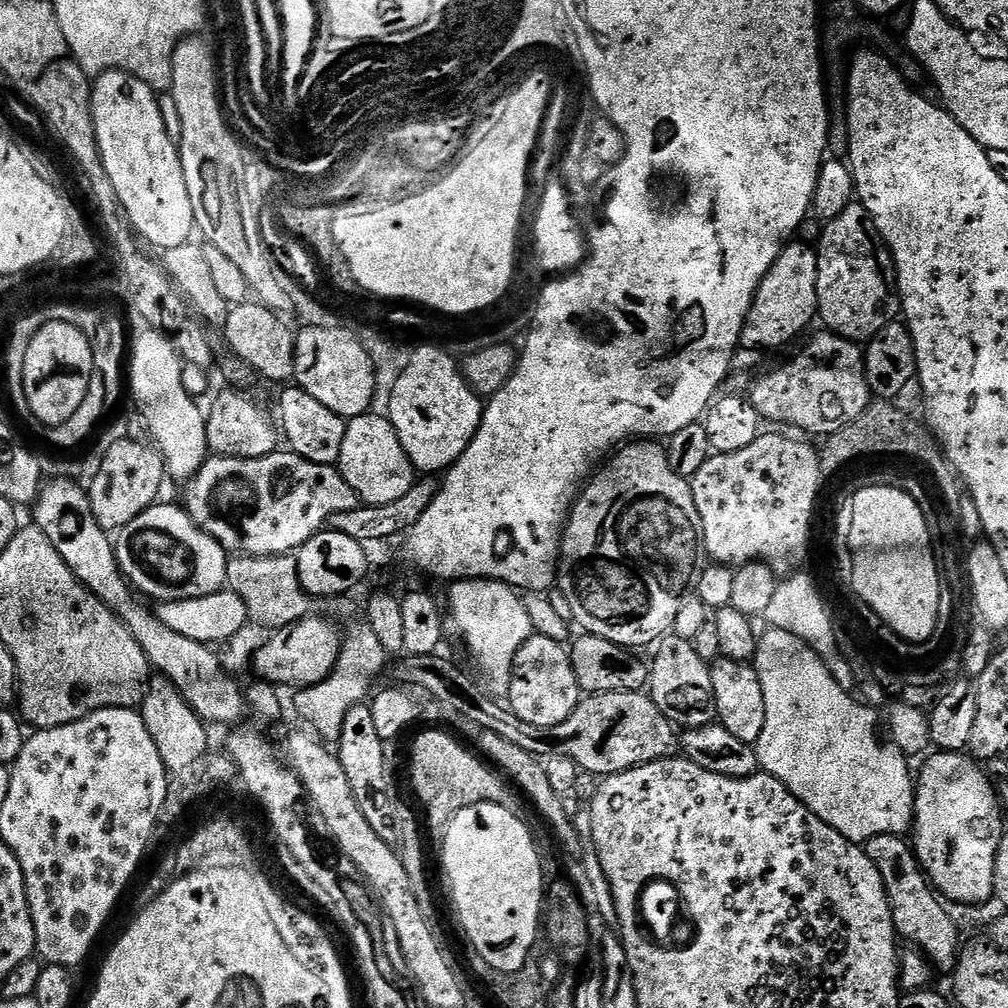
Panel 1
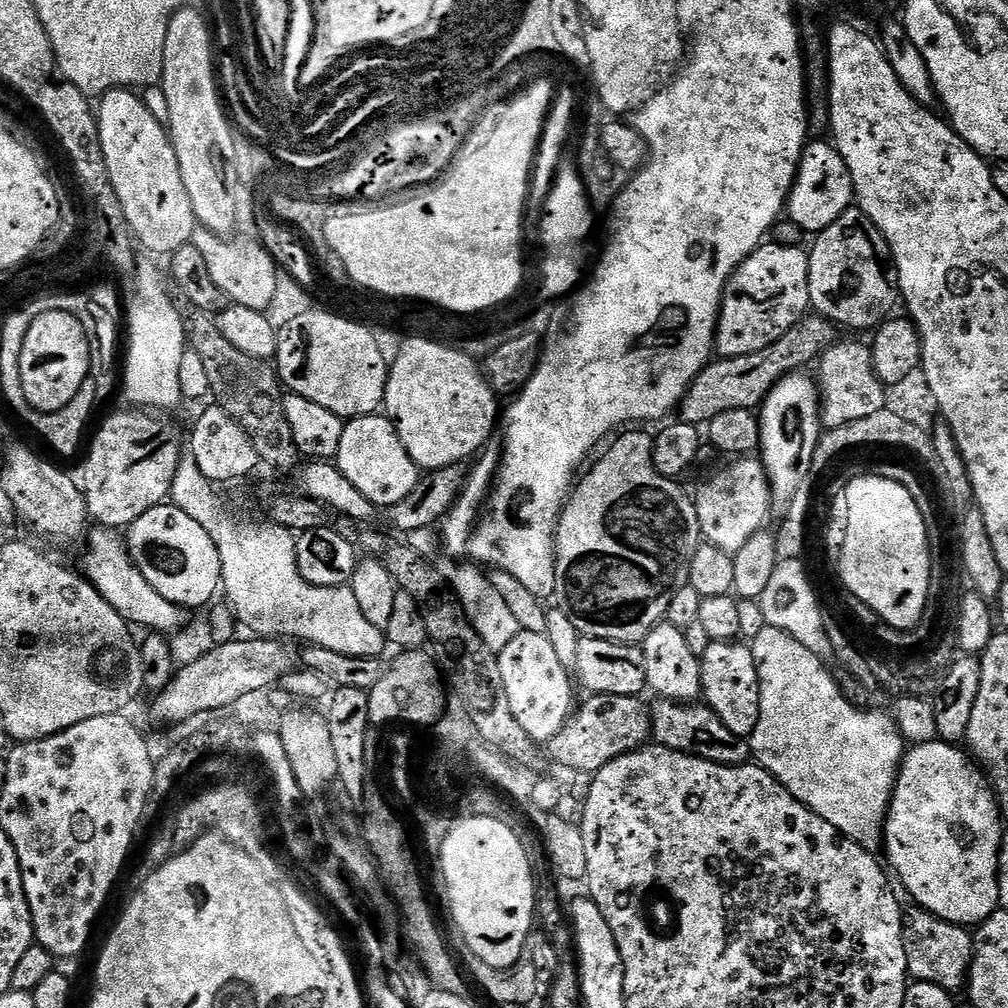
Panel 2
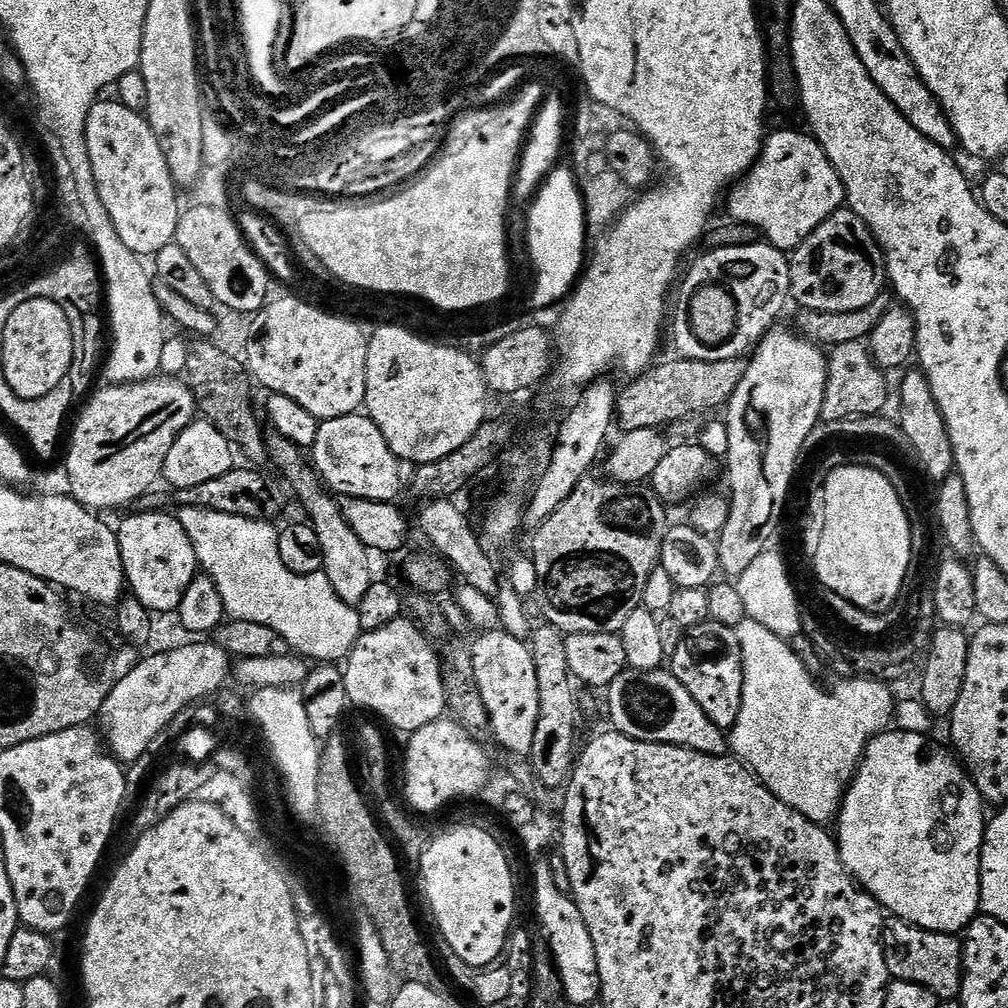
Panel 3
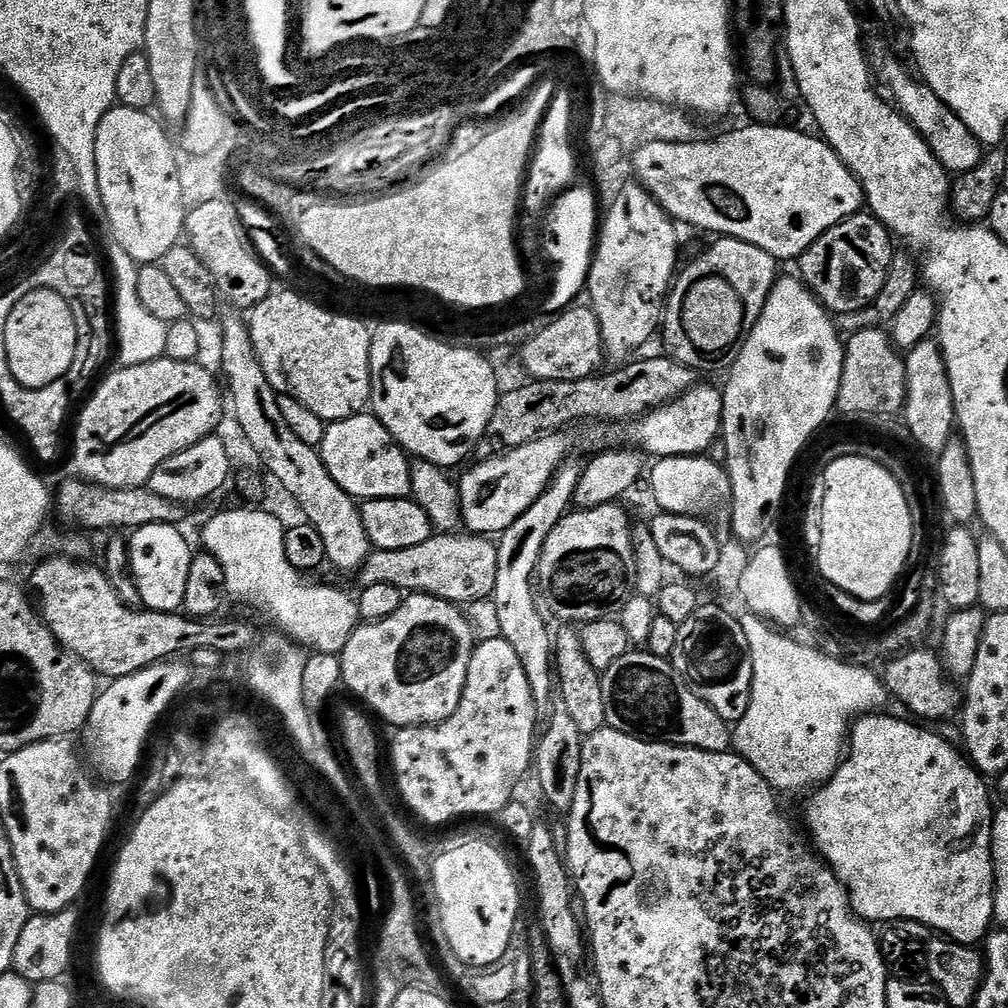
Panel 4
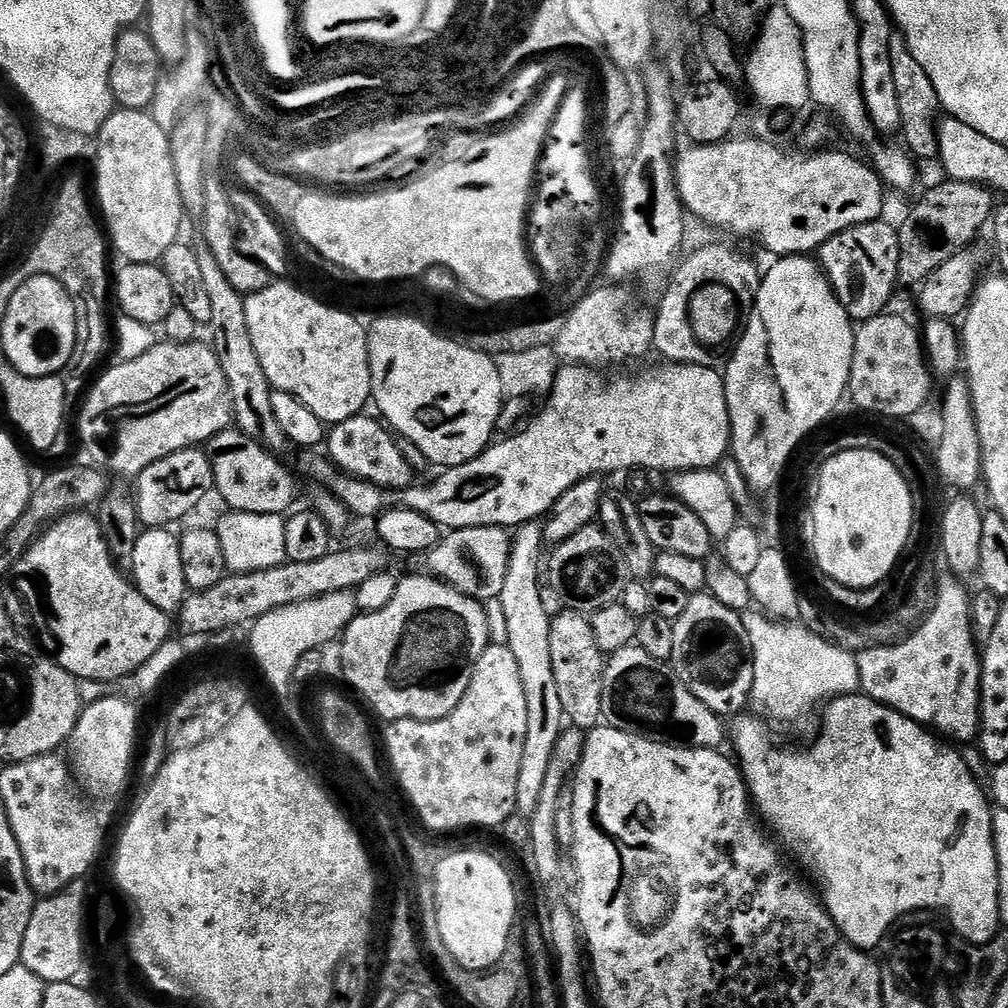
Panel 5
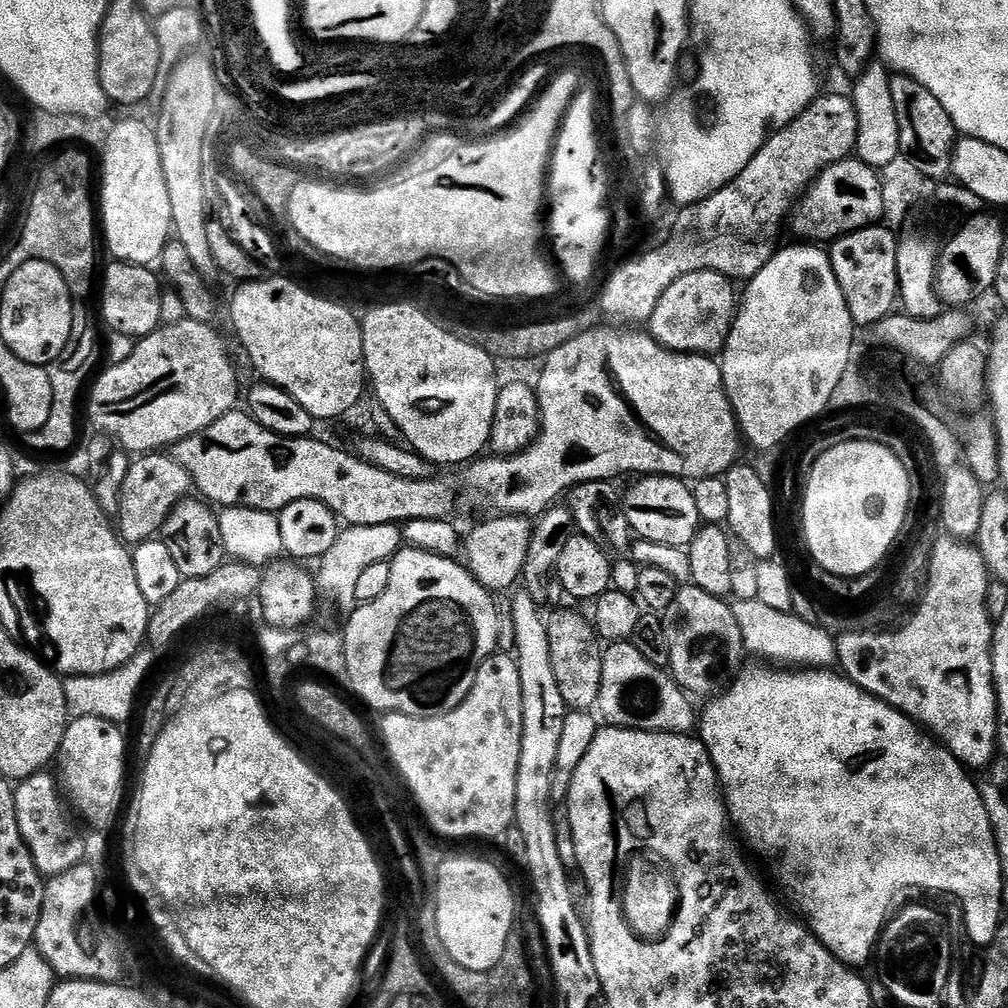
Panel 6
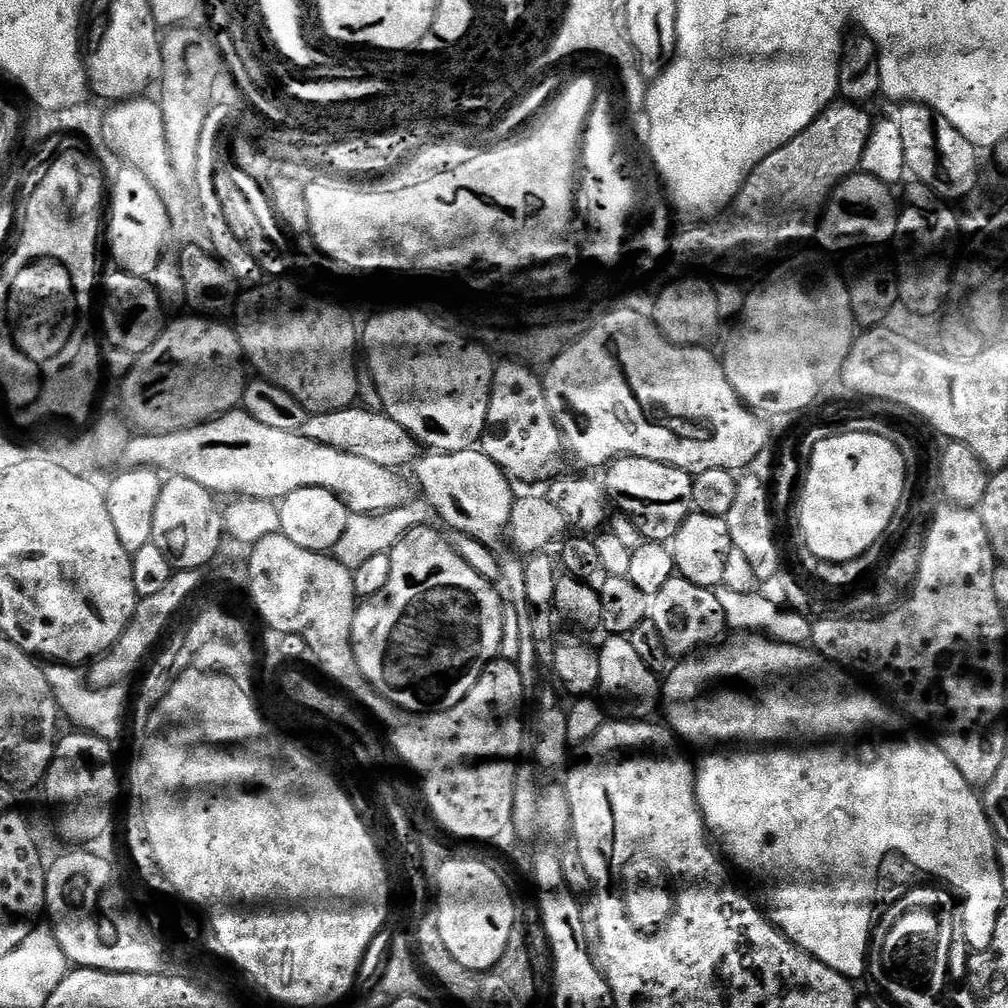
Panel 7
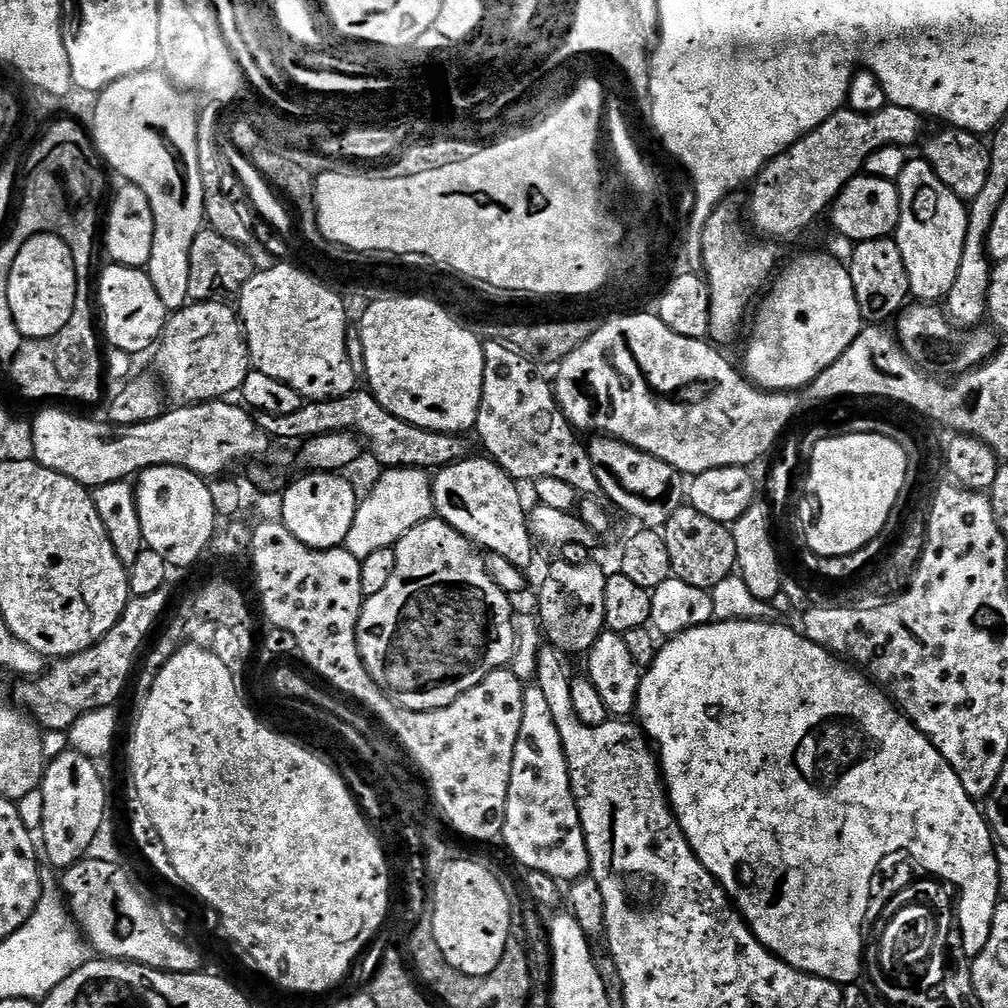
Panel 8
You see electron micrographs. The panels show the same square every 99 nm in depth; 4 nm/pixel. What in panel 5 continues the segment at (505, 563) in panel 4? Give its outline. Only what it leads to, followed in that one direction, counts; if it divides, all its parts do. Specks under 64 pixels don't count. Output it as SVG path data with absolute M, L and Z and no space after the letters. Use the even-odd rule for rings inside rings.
M539 523L521 524L515 529L510 566L506 566L506 582L503 583L502 594L498 597L500 612L504 615L502 630L508 635L508 649L518 661L518 675L522 677L522 690L526 694L526 746L522 750L522 767L518 774L516 812L527 818L531 817L532 811L538 806L538 797L542 795L542 785L546 783L546 770L550 770L554 746L566 727L550 658L552 616L544 605L543 594L540 593L542 553L545 548L544 529Z

